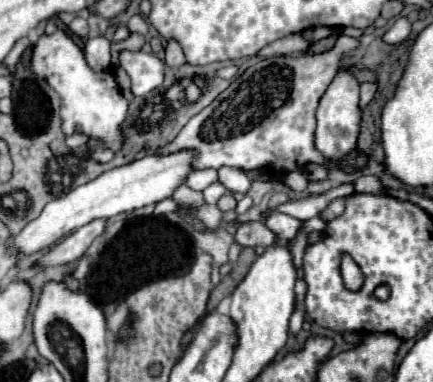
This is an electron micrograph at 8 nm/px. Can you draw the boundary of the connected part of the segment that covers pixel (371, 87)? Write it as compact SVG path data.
M362 82L362 86L360 86L360 106L362 108L372 100L374 92L376 92L376 84L374 82Z

